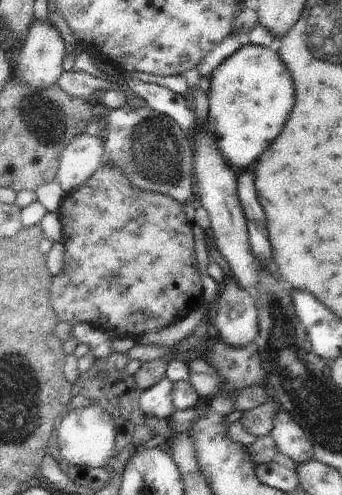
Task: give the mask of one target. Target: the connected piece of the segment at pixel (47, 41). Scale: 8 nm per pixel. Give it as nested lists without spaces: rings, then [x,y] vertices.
[[[37,19],[17,59],[16,71],[22,84],[44,91],[59,83],[67,58],[67,42],[61,32],[47,20]]]

